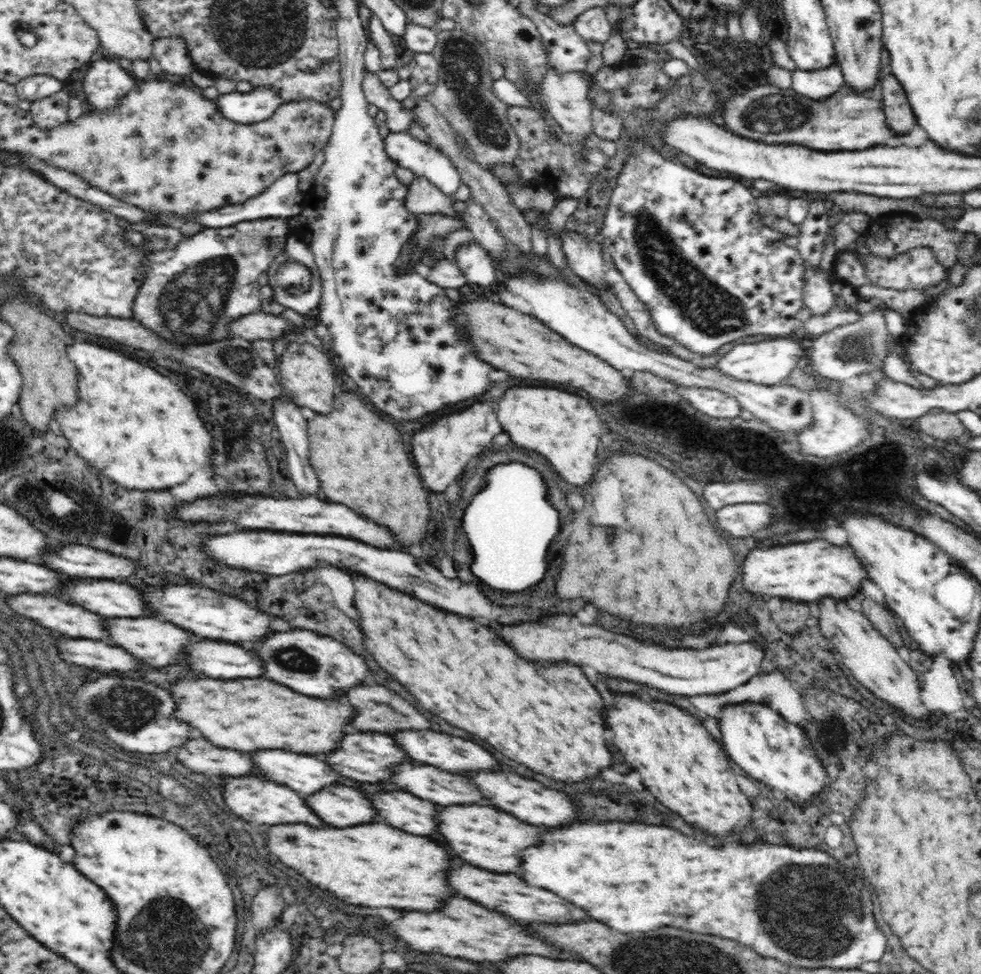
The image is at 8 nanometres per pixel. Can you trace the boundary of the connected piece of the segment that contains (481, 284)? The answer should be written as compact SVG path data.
M474 241L460 246L456 251L455 260L466 279L478 284L476 288L492 287L496 282L495 261Z

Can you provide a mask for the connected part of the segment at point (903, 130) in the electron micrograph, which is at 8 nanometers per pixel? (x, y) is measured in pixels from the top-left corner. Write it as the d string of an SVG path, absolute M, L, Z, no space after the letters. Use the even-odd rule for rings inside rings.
M888 72L880 81L880 87L883 92L885 123L898 137L908 134L914 128L916 119L902 85L893 74Z

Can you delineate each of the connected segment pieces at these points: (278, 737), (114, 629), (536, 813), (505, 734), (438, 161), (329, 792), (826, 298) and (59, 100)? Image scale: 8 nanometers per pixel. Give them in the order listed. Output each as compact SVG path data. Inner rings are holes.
M182 678L170 686L176 702L176 718L200 730L204 738L220 748L254 752L260 748L282 748L298 754L330 752L342 738L342 726L355 714L349 704L302 696L266 678Z
M157 617L146 618L106 618L106 630L112 645L124 648L134 658L140 658L152 666L168 666L168 664L182 664L182 648L188 644L188 632L176 628L170 622L160 622Z
M504 770L504 772L470 772L468 778L476 784L482 796L490 800L496 808L536 826L562 826L568 824L568 820L574 816L574 804L564 792L556 792L550 788L544 788L536 780L524 780L522 776Z
M349 570L348 574L352 575L356 588L353 604L356 604L358 618L366 632L366 636L362 632L365 648L384 670L406 686L422 706L426 706L426 710L452 726L476 734L506 758L552 780L570 784L590 782L598 778L602 768L612 766L612 752L604 738L604 700L578 666L568 662L558 662L554 666L526 662L500 638L496 640L496 634L486 626L442 612L416 598L412 600L398 590L390 590L385 584L352 574Z
M392 132L383 139L386 155L400 167L408 168L414 176L424 176L449 197L462 186L460 174L454 164L436 146L420 142L409 132Z
M326 786L304 798L306 806L326 824L344 828L372 822L376 812L358 790L350 786Z
M806 267L805 286L802 289L804 304L813 315L828 314L834 308L834 293L832 292L832 282L827 278L827 273L819 268Z
M64 87L52 96L31 103L29 113L32 115L34 124L42 130L52 130L58 124L68 121L69 100L70 94Z

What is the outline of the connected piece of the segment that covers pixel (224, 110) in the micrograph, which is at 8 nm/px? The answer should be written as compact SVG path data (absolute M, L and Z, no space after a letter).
M254 87L250 92L233 91L214 100L219 113L231 123L254 124L270 118L284 103L272 88Z

